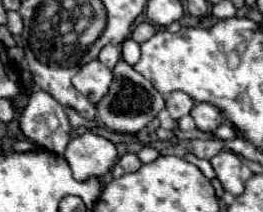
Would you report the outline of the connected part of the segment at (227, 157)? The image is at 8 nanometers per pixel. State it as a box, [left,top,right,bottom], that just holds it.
[210,151,244,195]

